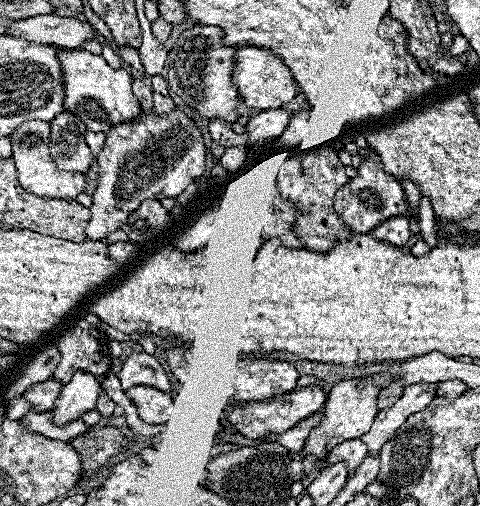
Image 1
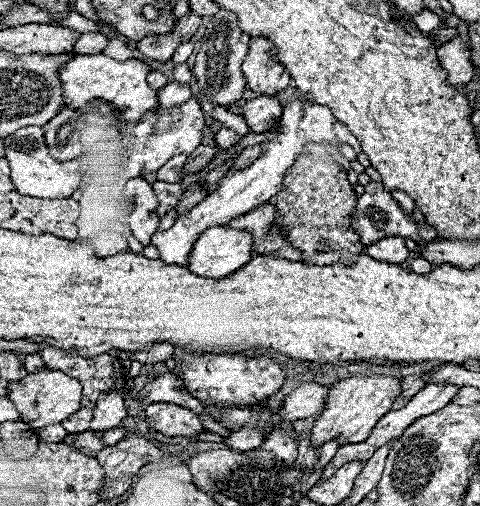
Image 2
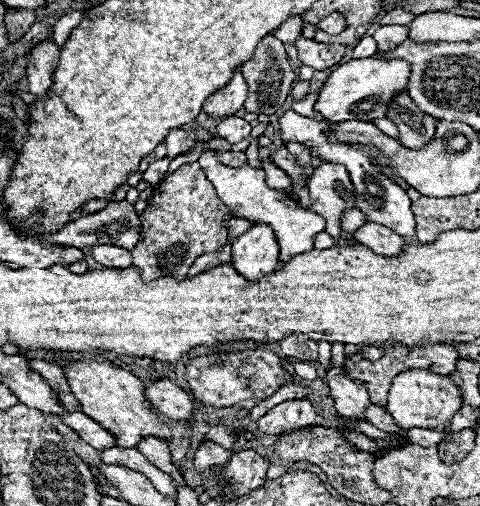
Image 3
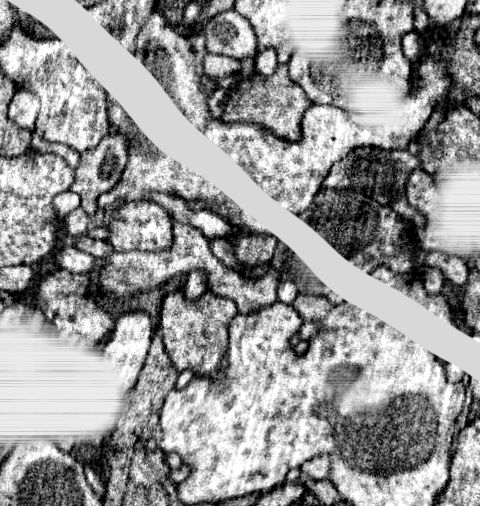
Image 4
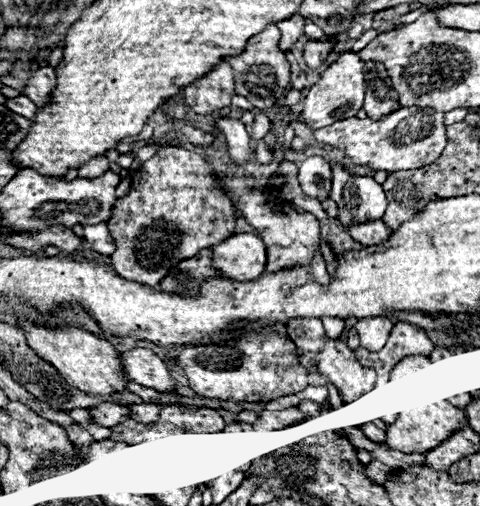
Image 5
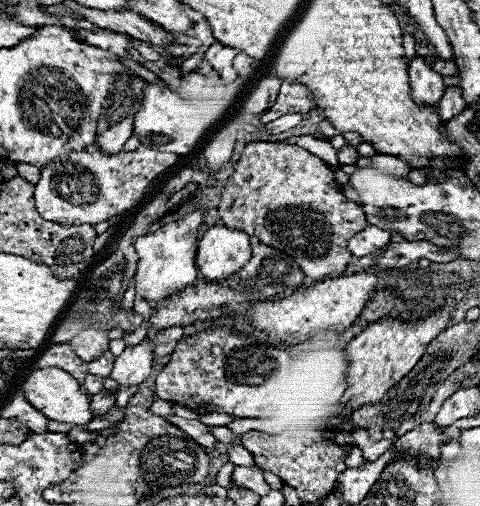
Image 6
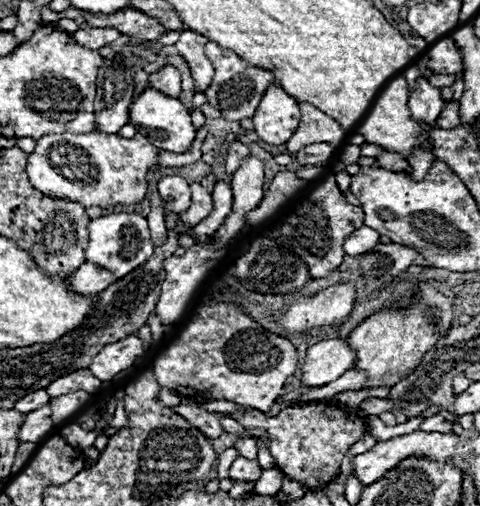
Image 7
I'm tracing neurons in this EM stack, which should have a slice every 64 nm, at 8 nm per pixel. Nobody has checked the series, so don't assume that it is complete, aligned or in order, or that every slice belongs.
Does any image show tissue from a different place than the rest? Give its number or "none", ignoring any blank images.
4

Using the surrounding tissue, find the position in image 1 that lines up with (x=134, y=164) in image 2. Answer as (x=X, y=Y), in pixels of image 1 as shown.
(x=148, y=185)

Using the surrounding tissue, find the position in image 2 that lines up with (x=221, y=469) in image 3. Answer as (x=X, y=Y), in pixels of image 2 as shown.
(x=257, y=471)

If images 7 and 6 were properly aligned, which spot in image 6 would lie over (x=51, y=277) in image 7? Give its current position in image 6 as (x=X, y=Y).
(x=60, y=289)

